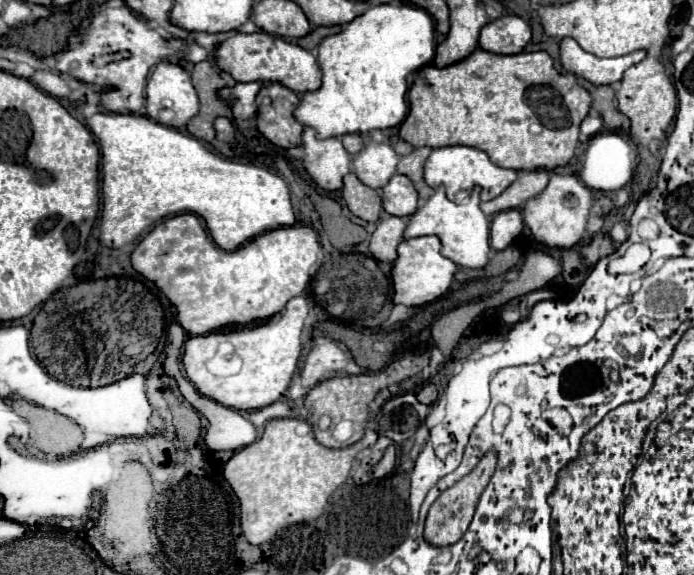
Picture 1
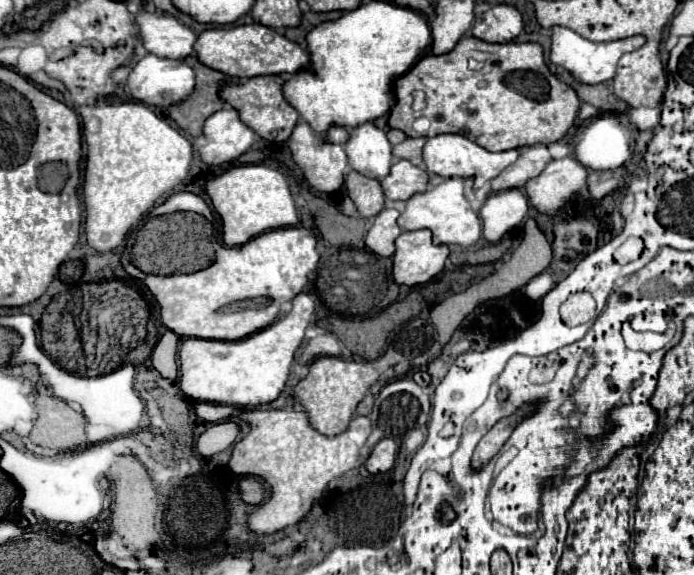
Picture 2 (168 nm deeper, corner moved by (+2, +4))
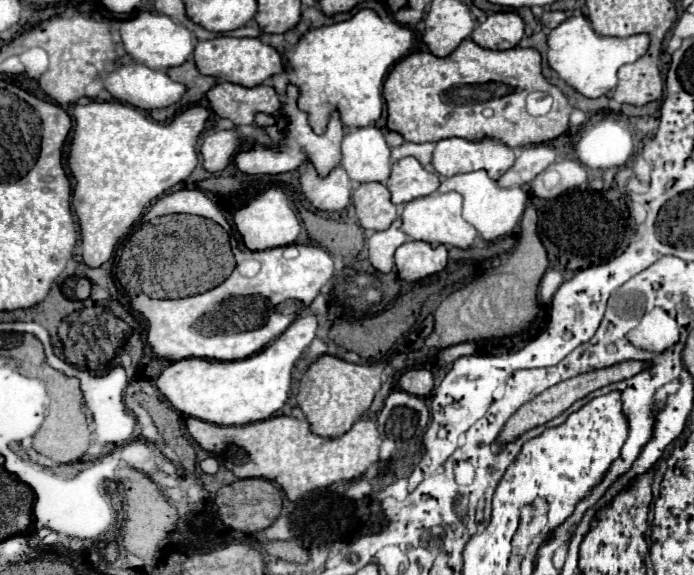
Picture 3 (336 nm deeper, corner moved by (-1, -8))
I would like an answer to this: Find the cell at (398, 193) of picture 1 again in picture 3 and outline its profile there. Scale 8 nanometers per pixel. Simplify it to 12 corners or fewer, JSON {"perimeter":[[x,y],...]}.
{"perimeter":[[416,158],[392,166],[388,190],[406,204],[438,190],[438,174]]}

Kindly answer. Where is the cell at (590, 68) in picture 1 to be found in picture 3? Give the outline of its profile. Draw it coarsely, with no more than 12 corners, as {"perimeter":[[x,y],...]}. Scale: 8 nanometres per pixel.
{"perimeter":[[584,16],[548,36],[548,64],[586,98],[610,94],[648,36],[596,36]]}

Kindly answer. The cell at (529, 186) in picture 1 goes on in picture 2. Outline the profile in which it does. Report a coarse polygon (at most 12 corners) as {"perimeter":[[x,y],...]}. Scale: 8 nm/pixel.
{"perimeter":[[533,144],[505,172],[491,190],[523,188],[541,174],[551,156],[545,144]]}

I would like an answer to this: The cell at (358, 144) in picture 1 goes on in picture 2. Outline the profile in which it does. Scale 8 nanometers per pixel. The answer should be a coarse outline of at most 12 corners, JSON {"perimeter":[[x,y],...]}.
{"perimeter":[[331,126],[325,132],[325,140],[333,144],[345,144],[349,132],[343,126]]}

